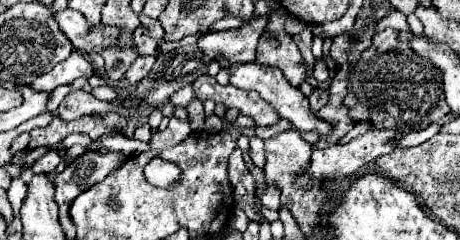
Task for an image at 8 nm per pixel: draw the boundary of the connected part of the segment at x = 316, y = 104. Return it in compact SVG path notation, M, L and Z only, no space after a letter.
M315 89L309 97L311 109L317 112L325 106L329 100L329 92L327 90Z

